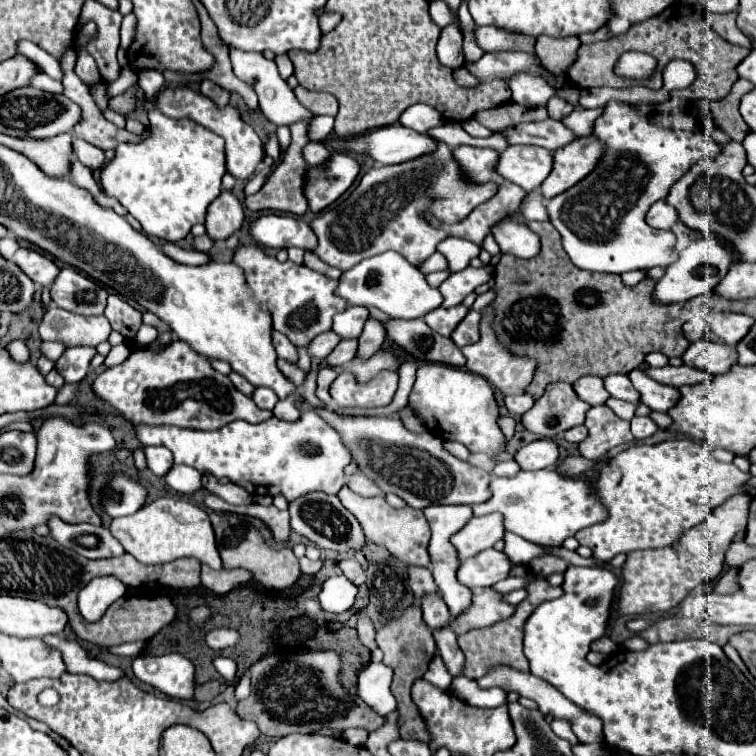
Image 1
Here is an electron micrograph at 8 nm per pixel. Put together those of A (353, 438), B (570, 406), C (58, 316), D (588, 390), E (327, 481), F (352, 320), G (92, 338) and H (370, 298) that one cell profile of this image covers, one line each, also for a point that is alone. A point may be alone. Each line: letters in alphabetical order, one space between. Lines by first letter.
A
B
C G
D
E
F
H

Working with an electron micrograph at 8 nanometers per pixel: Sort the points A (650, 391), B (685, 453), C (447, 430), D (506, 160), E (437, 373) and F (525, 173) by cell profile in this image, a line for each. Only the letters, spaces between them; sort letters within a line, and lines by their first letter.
A
B
C E
D F

